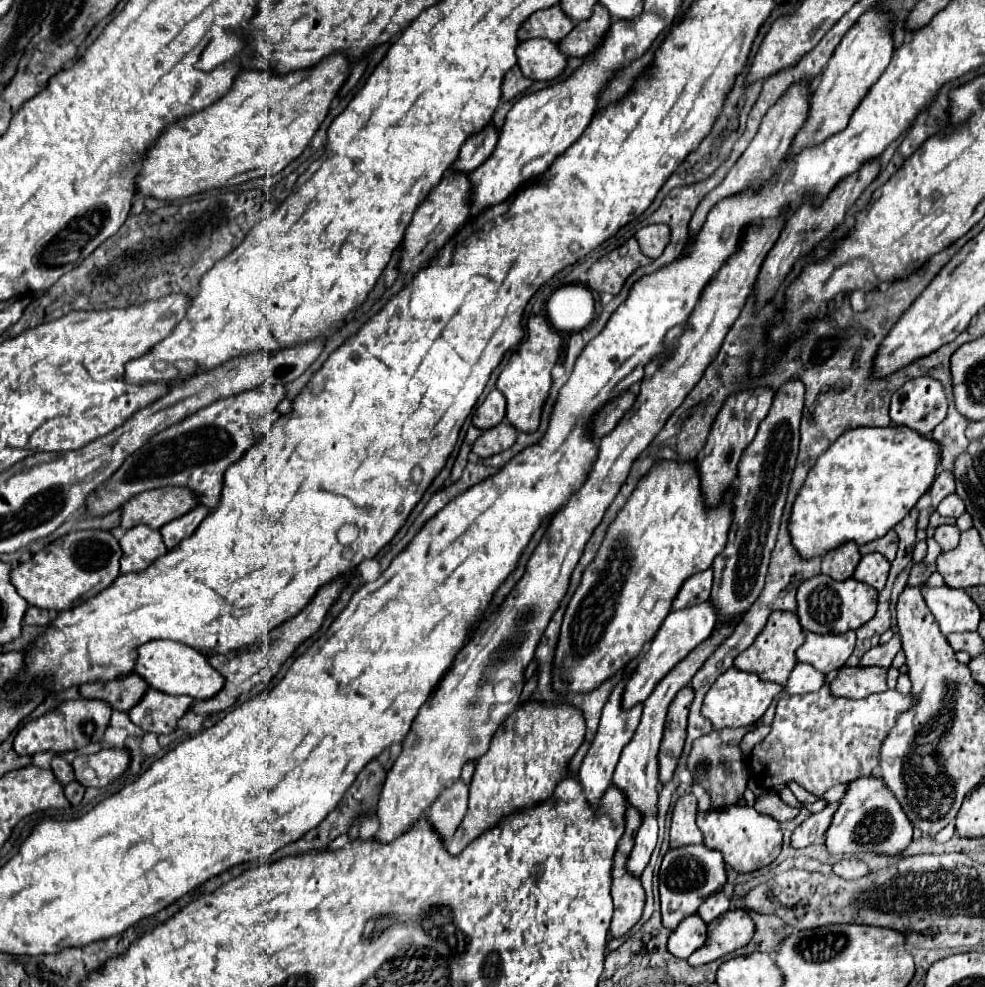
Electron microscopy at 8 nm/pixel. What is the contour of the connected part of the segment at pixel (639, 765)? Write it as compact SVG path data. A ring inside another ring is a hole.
M737 614L737 616L721 622L707 640L703 640L697 648L693 648L679 664L675 664L671 668L671 672L665 678L661 678L661 682L657 682L657 688L653 690L653 694L643 702L643 716L641 716L641 722L639 722L639 726L637 726L633 738L631 738L631 742L621 752L619 764L617 764L615 774L613 774L613 784L617 784L627 794L627 802L631 806L635 806L641 812L641 818L643 818L641 828L639 828L637 838L635 838L633 852L631 852L631 856L627 860L627 866L625 866L635 876L641 876L641 872L645 870L645 866L649 862L649 856L651 856L651 852L655 848L655 842L657 842L657 788L659 788L659 758L657 758L657 754L659 754L659 742L661 742L661 736L663 736L667 708L669 708L671 700L675 698L675 694L691 682L693 674L717 650L717 646L733 634L741 616L743 614Z

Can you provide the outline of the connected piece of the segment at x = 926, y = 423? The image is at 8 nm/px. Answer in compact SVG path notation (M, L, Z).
M913 378L891 396L891 422L905 424L919 434L931 434L947 414L947 398L941 382Z

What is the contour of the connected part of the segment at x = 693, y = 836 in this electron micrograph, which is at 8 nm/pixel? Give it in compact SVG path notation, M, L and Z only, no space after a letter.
M693 794L681 796L673 808L671 848L703 842L703 834L695 824L695 816L697 816L697 798Z

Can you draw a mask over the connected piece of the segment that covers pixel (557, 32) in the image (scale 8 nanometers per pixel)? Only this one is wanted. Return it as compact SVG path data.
M555 4L551 8L545 10L537 10L533 12L519 28L517 38L529 40L529 38L549 38L551 42L559 42L561 38L565 38L565 34L569 34L569 30L573 30L573 20L569 20L563 10Z

